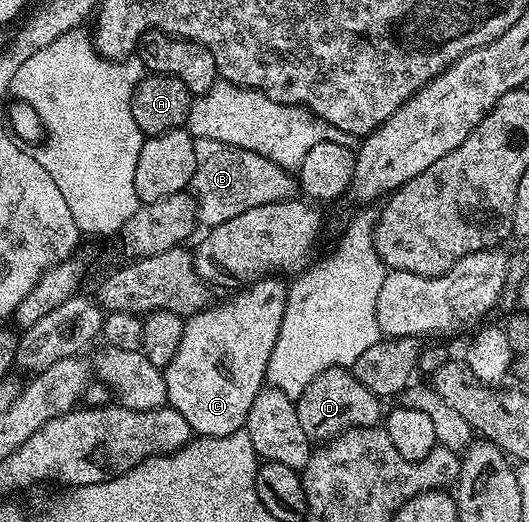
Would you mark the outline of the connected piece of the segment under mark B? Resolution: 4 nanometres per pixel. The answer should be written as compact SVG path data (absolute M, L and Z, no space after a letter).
M194 139L195 175L192 176L191 192L197 201L197 218L207 228L220 226L227 219L234 219L243 211L266 203L295 200L299 196L299 180L287 169L272 160L248 149L236 147L214 139Z

